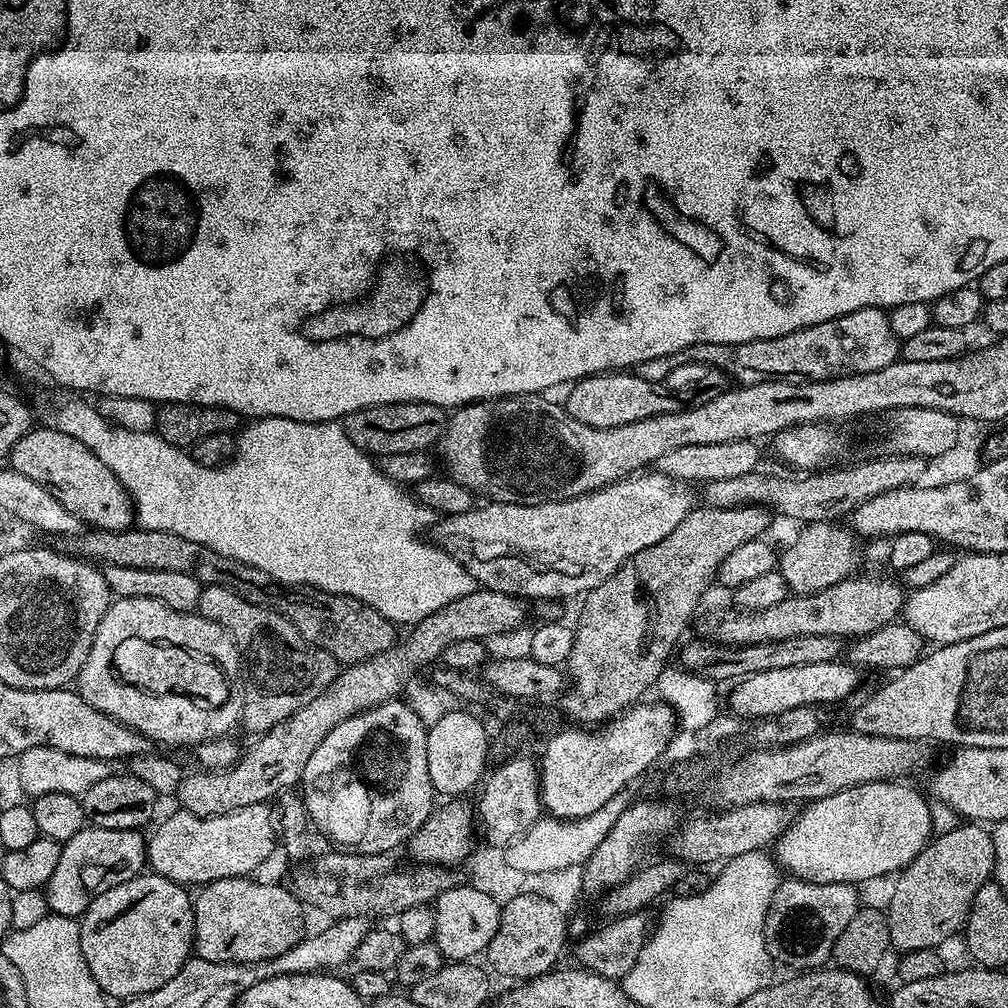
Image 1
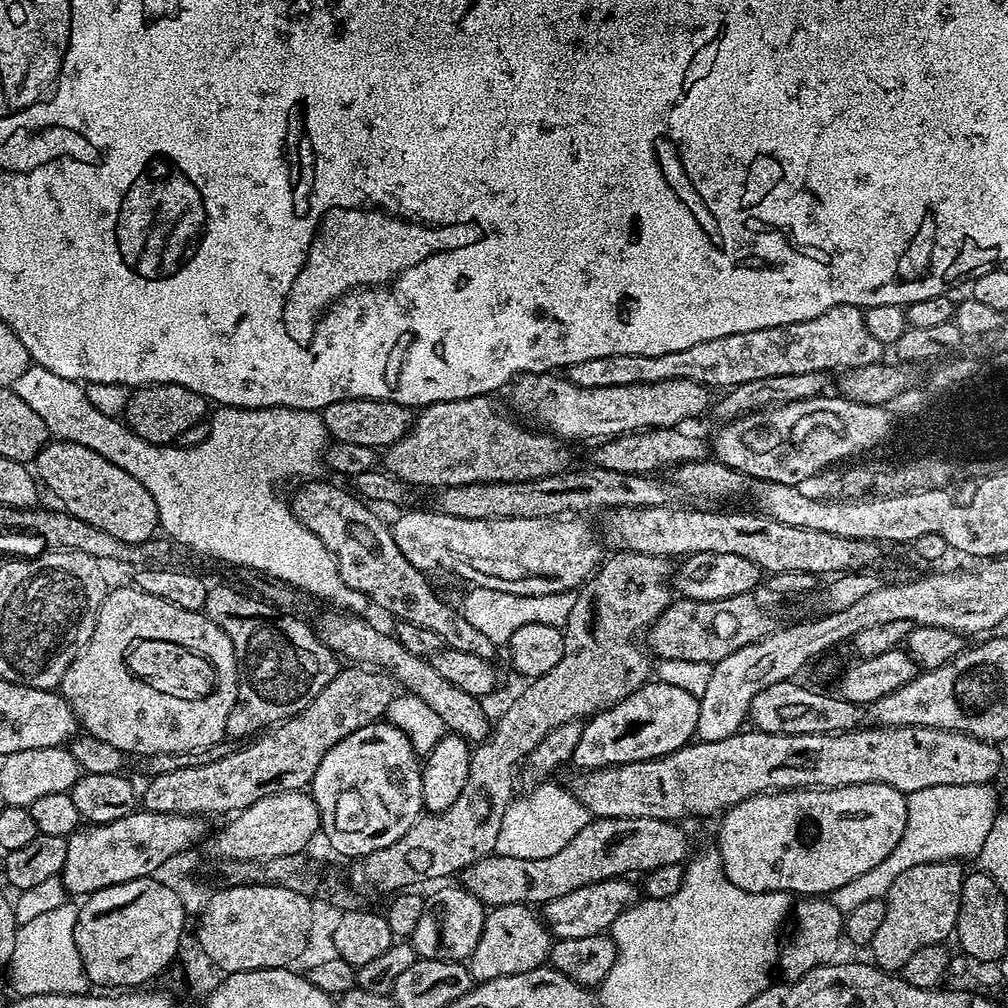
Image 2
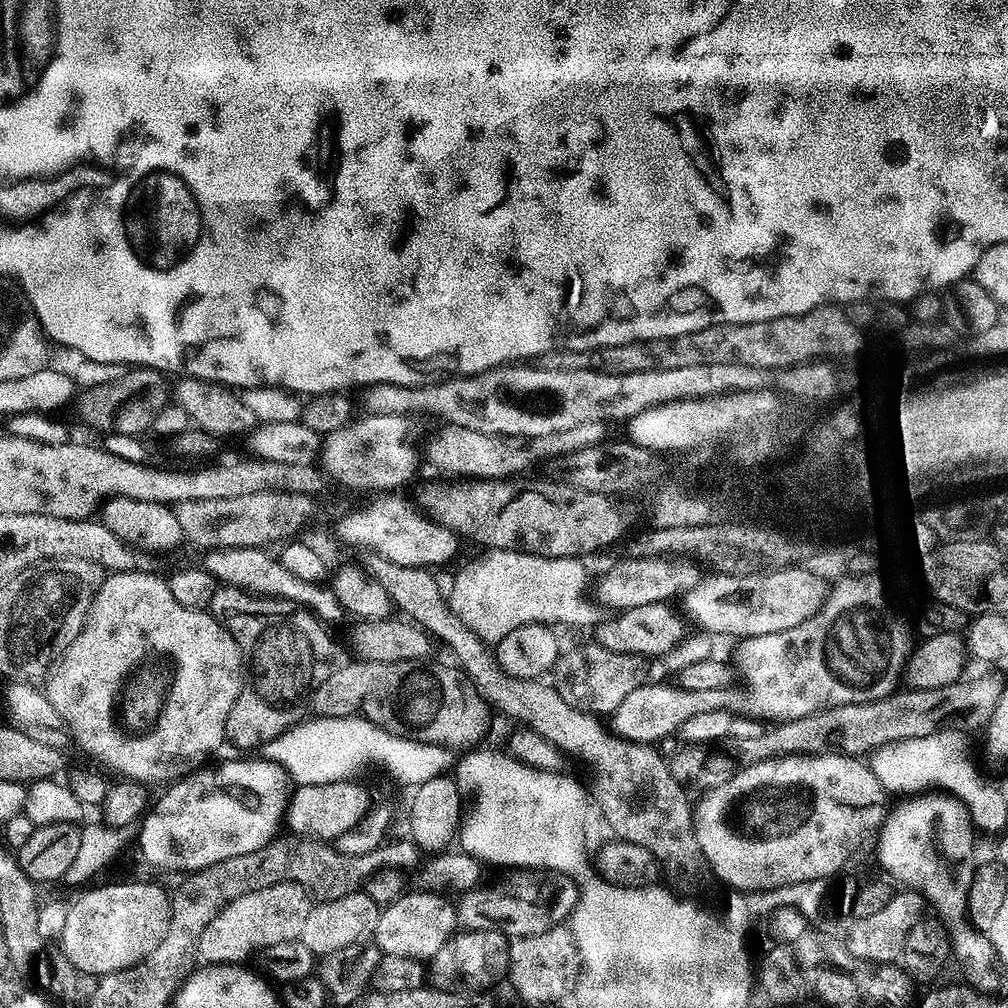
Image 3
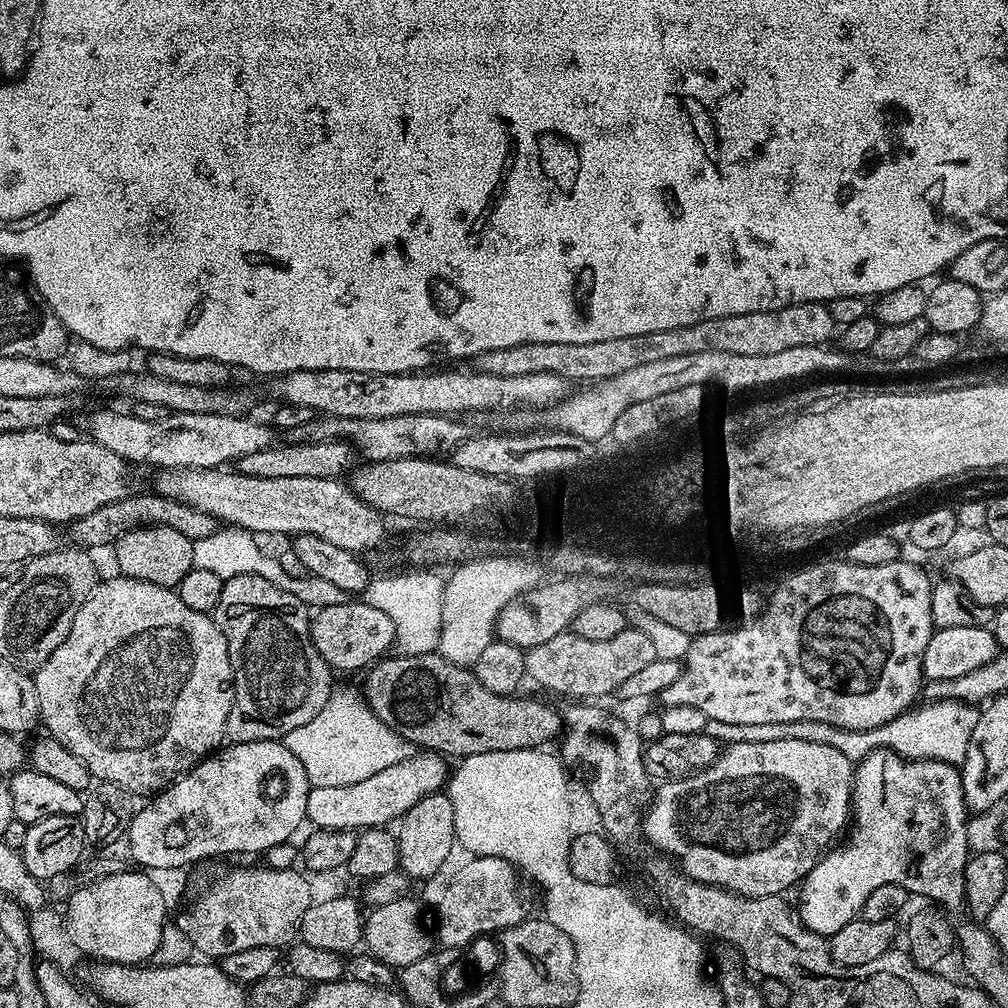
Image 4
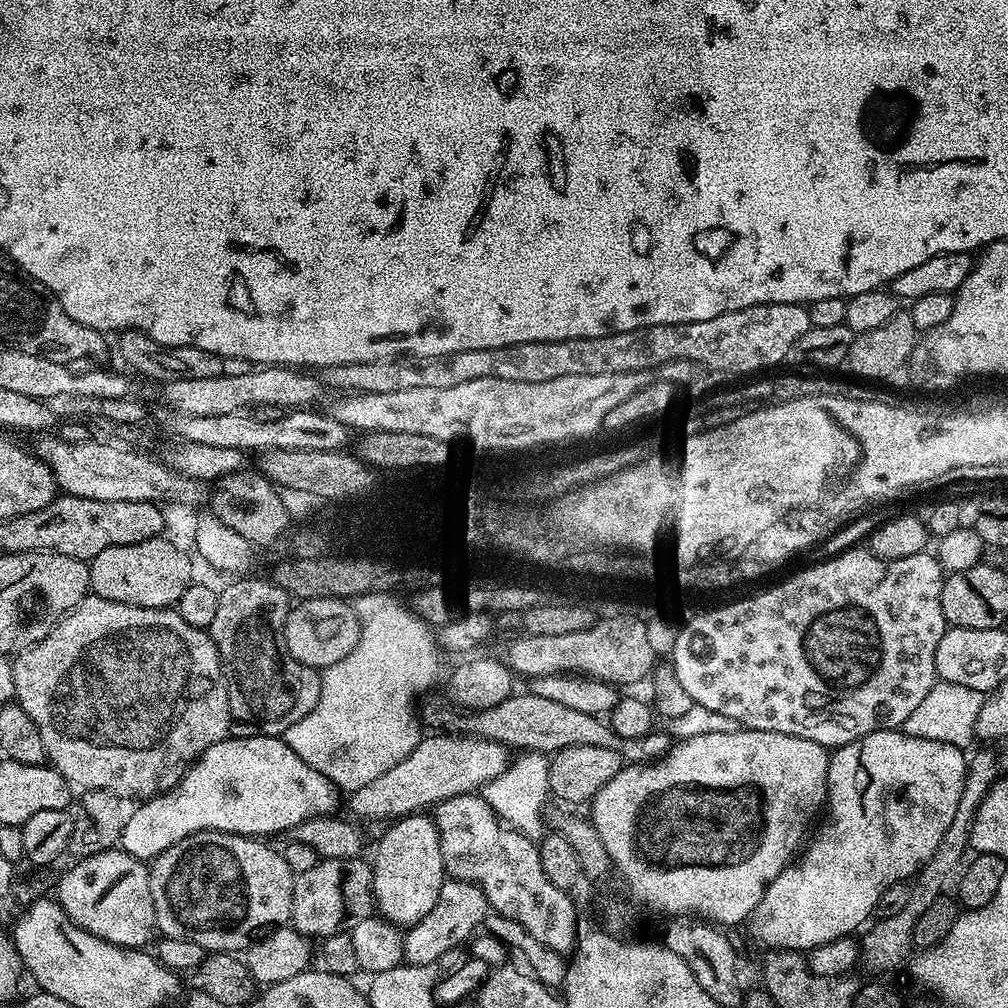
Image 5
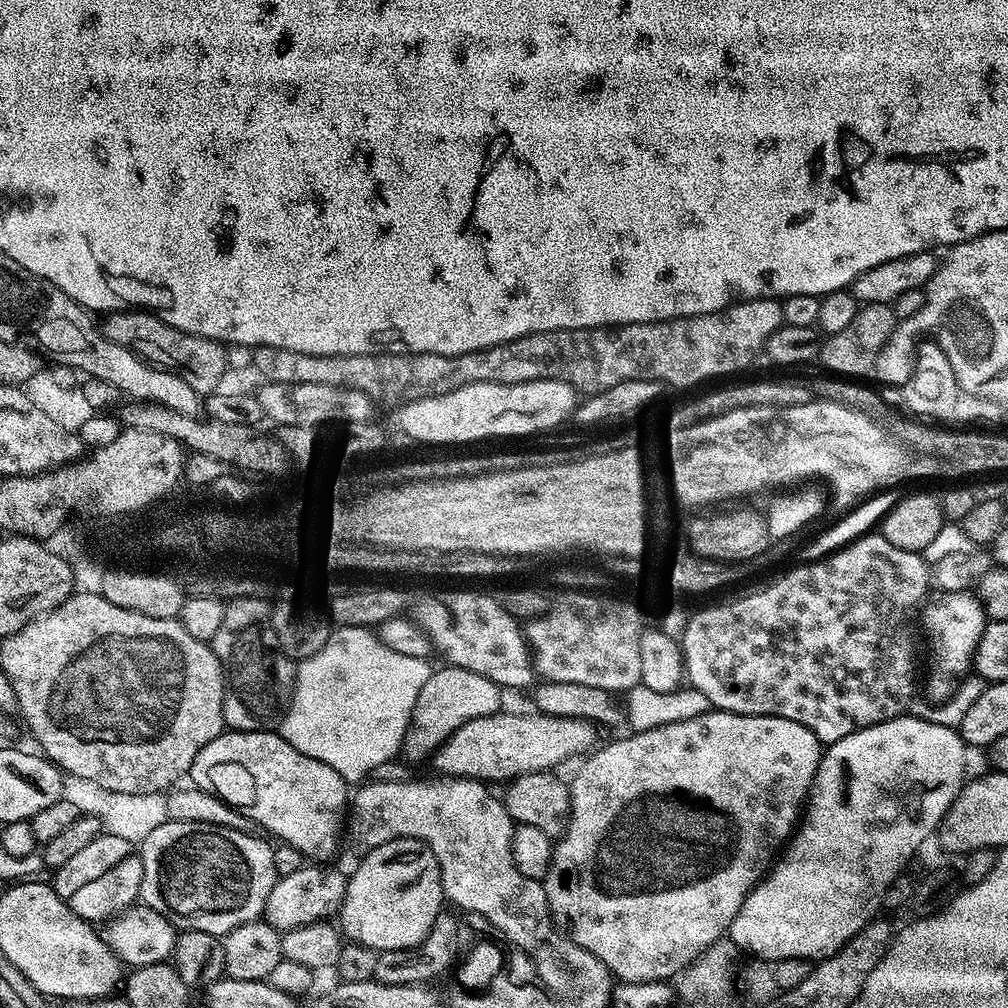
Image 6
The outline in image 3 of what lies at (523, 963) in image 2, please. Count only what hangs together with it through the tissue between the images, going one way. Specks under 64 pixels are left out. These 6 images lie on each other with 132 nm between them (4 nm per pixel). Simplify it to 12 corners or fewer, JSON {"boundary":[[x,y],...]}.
{"boundary":[[457,931],[430,961],[433,987],[473,993],[508,975],[509,937]]}

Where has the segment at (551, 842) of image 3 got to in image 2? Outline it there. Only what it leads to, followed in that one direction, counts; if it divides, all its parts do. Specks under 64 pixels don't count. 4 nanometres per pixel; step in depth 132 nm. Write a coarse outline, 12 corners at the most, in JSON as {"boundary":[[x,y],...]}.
{"boundary":[[567,787],[513,799],[496,852],[542,859],[590,813]]}

